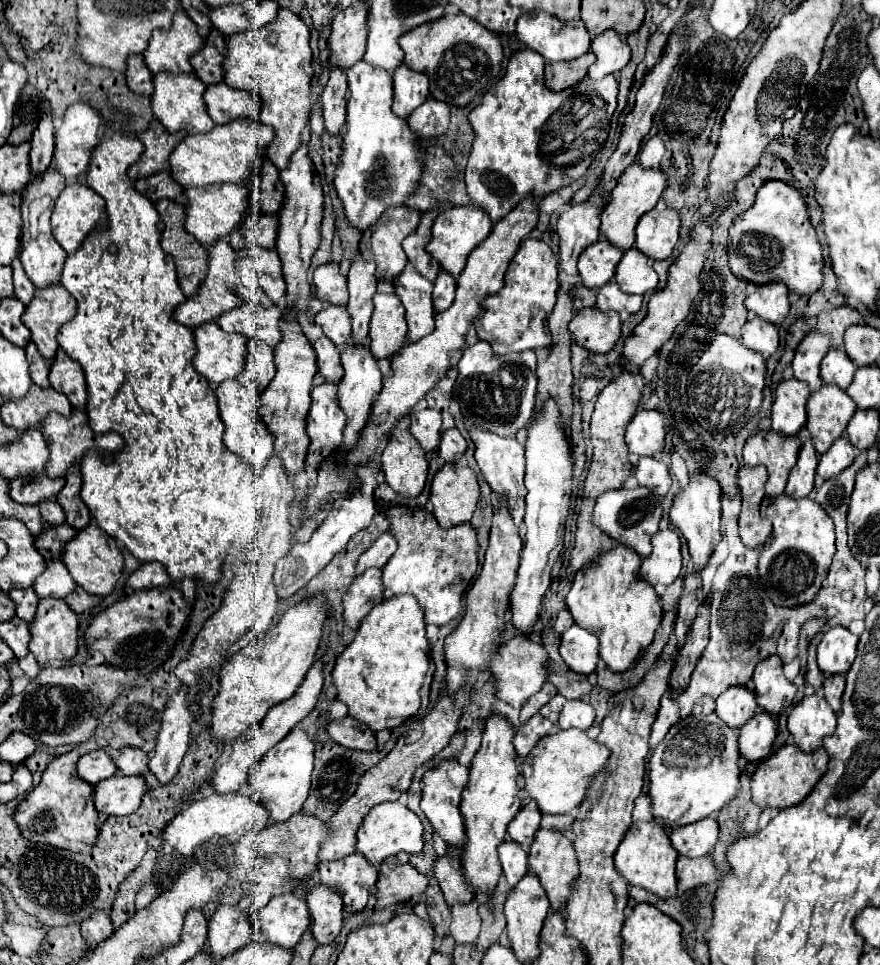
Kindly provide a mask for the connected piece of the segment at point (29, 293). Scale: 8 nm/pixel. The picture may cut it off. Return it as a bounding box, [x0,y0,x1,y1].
[12,260,36,306]

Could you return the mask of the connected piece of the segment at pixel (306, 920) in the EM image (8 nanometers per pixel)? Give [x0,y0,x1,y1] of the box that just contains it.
[256,894,312,948]

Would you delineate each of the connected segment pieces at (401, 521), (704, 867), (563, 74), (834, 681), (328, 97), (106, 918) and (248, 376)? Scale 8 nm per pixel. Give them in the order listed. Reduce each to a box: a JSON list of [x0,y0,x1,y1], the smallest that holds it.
[[382,504,478,624],[676,854,720,894],[546,52,596,92],[824,676,844,712],[322,68,348,134],[82,910,114,948],[238,340,276,382]]

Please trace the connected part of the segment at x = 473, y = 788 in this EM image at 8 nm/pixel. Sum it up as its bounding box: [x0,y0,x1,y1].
[462,714,522,894]

